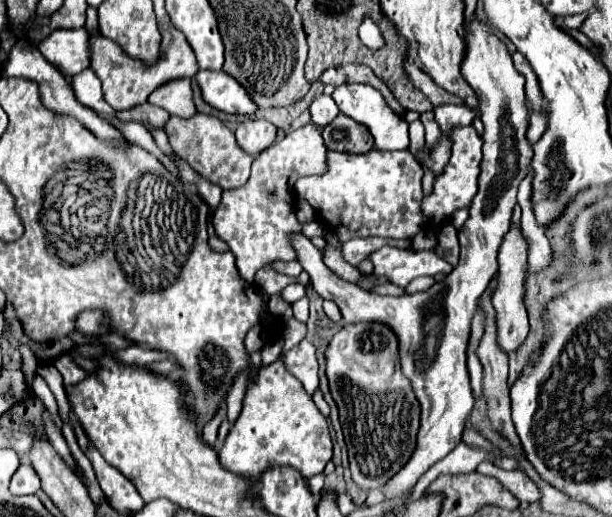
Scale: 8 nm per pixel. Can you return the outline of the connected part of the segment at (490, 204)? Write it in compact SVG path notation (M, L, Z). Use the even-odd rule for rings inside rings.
M471 21L467 27L467 53L461 67L463 79L473 87L479 99L481 119L485 123L483 133L483 161L479 175L479 191L471 201L469 219L457 233L461 245L461 257L457 267L431 289L413 295L375 295L359 285L353 285L337 277L321 259L321 251L313 247L301 233L291 235L291 245L297 253L297 261L303 271L309 273L312 288L325 300L335 301L341 309L343 323L383 323L399 339L399 361L403 375L411 381L415 397L421 405L421 425L417 433L417 447L405 467L393 475L383 487L383 501L395 501L409 497L419 477L447 453L451 453L461 441L467 417L473 409L473 395L467 373L467 343L471 317L477 309L479 297L487 289L489 281L497 275L499 247L511 229L511 211L517 203L519 183L529 173L533 157L531 143L525 133L529 127L529 107L525 101L525 79L511 63L511 55L503 41L499 41L489 27ZM421 331L421 337L419 337Z

